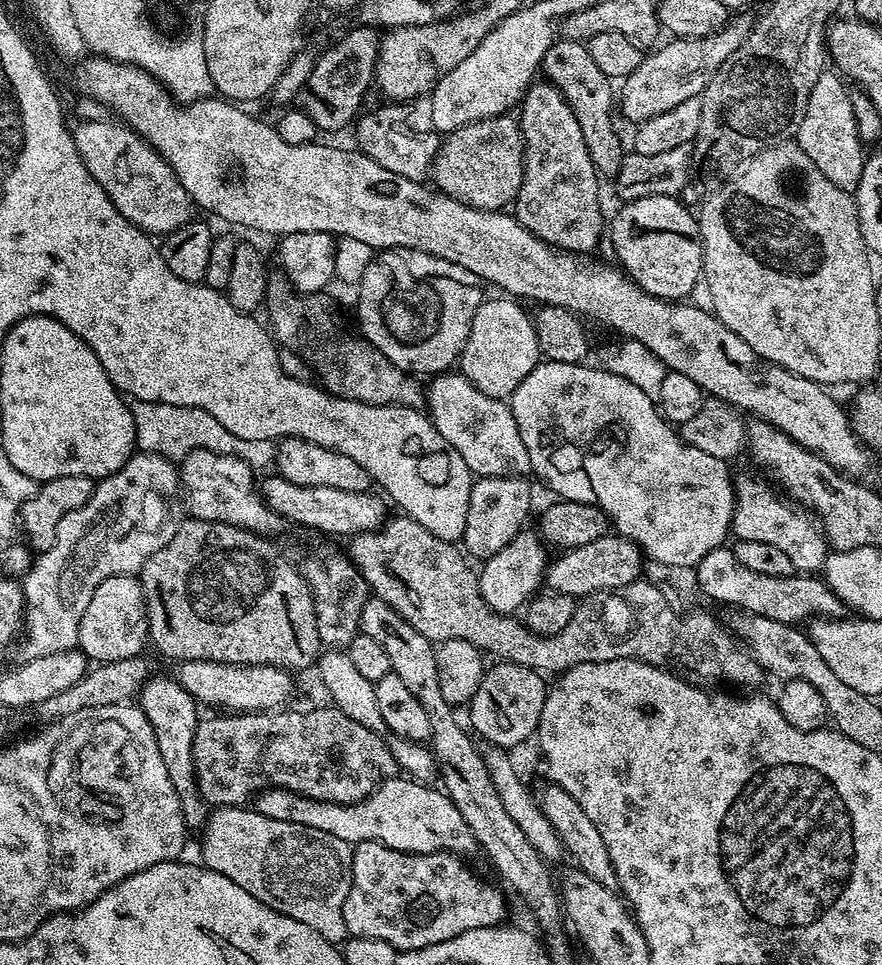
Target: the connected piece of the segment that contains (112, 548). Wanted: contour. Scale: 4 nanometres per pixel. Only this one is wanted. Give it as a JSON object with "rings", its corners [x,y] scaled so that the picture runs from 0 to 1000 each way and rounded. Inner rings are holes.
{"rings":[[[155,467],[147,476],[137,483],[129,491],[118,494],[105,505],[102,516],[88,528],[84,528],[79,533],[75,533],[75,537],[70,537],[70,541],[66,541],[63,546],[63,561],[61,566],[49,569],[37,579],[35,589],[27,594],[25,598],[25,608],[27,611],[27,646],[25,648],[25,659],[27,663],[22,668],[24,681],[27,684],[37,684],[39,682],[48,682],[52,678],[66,678],[67,676],[83,675],[88,668],[88,653],[93,645],[93,636],[98,636],[98,628],[102,628],[102,620],[107,620],[107,611],[111,611],[111,607],[116,607],[116,603],[120,603],[120,599],[126,597],[147,597],[158,594],[159,589],[170,578],[170,574],[179,574],[179,570],[184,570],[184,566],[188,566],[193,548],[196,546],[195,539],[195,513],[202,510],[202,485],[196,478],[190,477],[187,473],[180,473],[173,468]]]}

